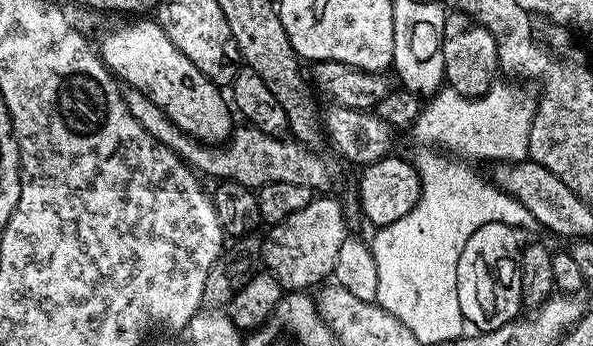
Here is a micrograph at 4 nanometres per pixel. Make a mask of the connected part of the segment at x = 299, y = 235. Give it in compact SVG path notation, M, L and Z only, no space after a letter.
M315 197L309 205L305 205L305 209L297 209L297 213L285 217L285 221L274 224L268 231L271 232L262 236L262 266L275 276L280 287L303 291L322 284L334 272L337 252L341 249L341 241L348 237L349 224L343 216L343 205L338 198Z

